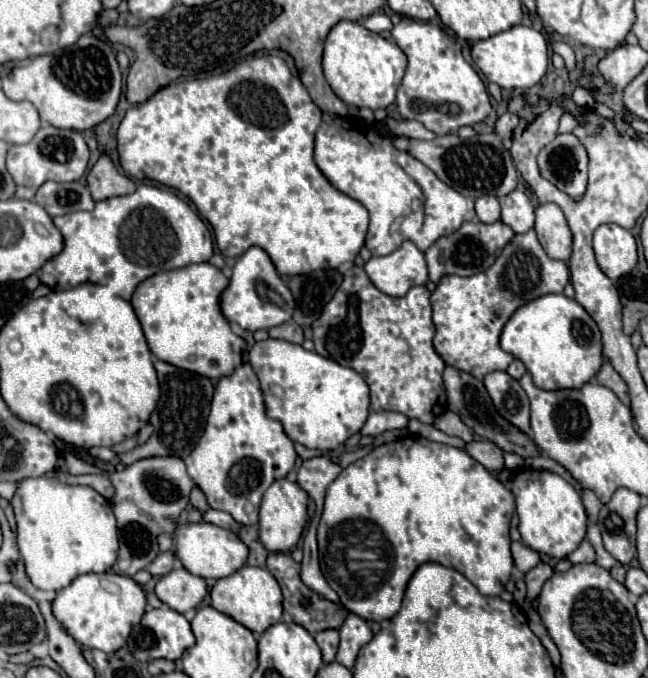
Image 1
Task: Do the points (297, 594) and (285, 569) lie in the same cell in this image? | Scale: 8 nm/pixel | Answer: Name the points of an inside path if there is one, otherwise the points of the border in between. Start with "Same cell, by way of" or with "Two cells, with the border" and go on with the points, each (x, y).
Same cell, by way of (288, 582)

